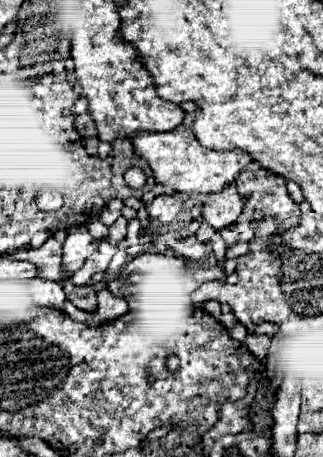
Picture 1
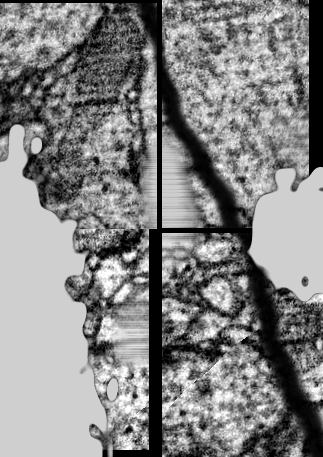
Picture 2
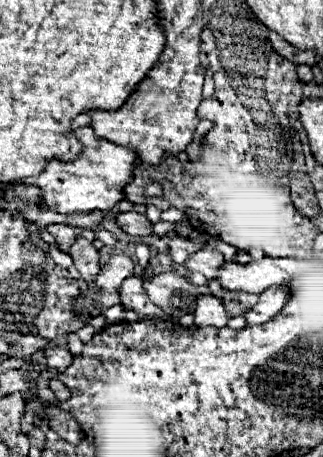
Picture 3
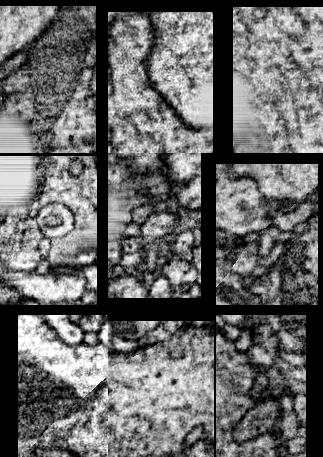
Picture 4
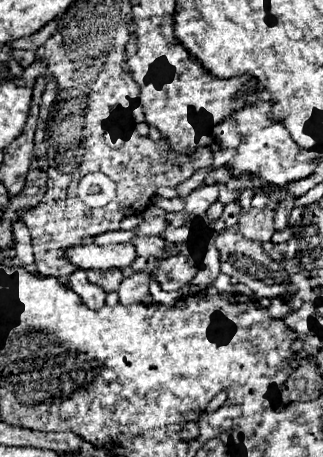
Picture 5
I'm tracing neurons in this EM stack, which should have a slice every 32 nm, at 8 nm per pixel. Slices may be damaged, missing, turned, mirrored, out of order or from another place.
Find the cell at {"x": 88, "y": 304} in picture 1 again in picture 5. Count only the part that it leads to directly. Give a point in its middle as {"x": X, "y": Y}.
{"x": 110, "y": 281}

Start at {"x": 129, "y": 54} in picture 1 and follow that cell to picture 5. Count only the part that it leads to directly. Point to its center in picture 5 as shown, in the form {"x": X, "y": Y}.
{"x": 178, "y": 97}

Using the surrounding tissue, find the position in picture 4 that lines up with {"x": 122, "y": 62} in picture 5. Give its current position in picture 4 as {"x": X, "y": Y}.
{"x": 87, "y": 97}

